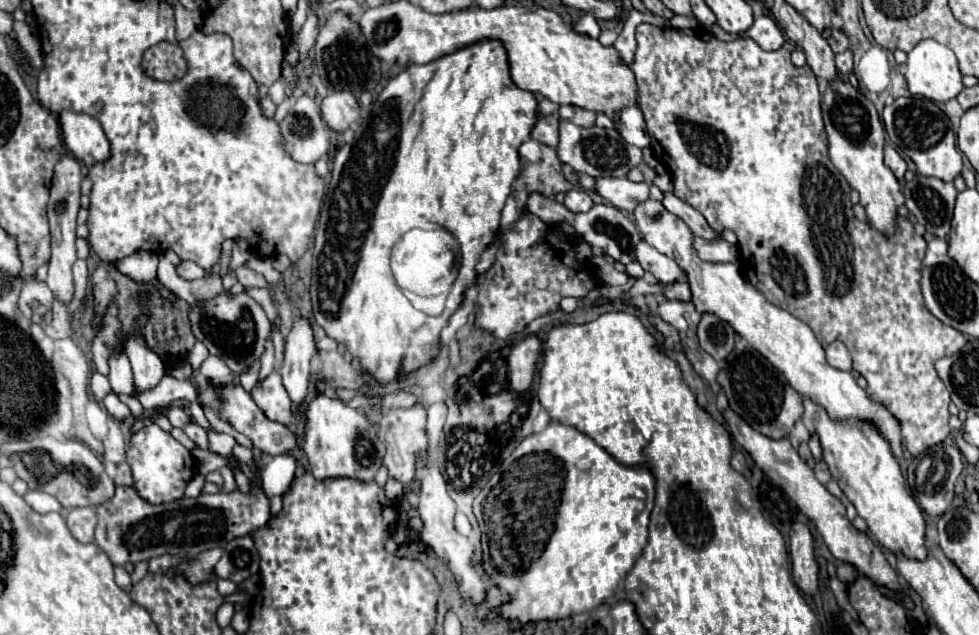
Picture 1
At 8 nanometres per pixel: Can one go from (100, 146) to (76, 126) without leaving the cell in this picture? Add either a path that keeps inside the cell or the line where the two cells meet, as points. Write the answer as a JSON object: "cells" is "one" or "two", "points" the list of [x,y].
{"cells":"one","points":[[93,130]]}

